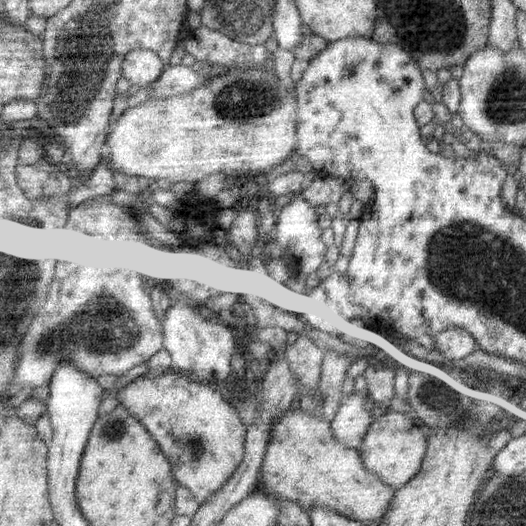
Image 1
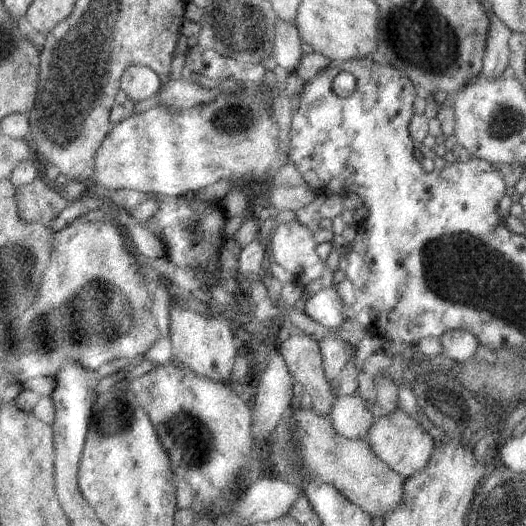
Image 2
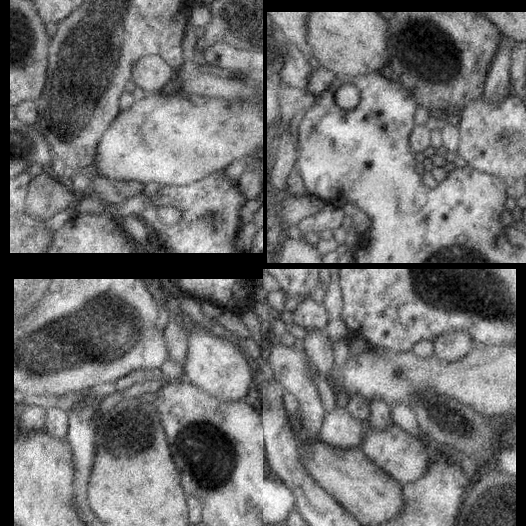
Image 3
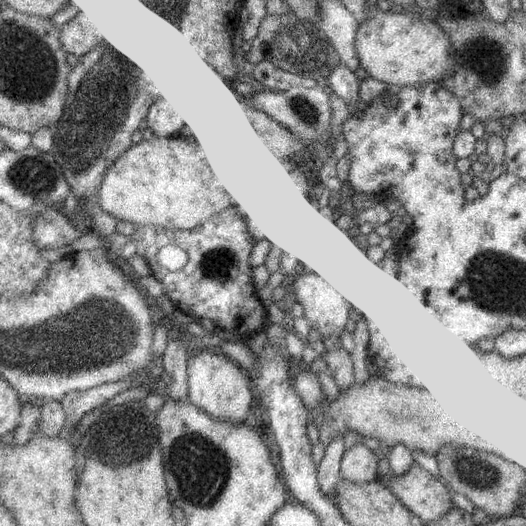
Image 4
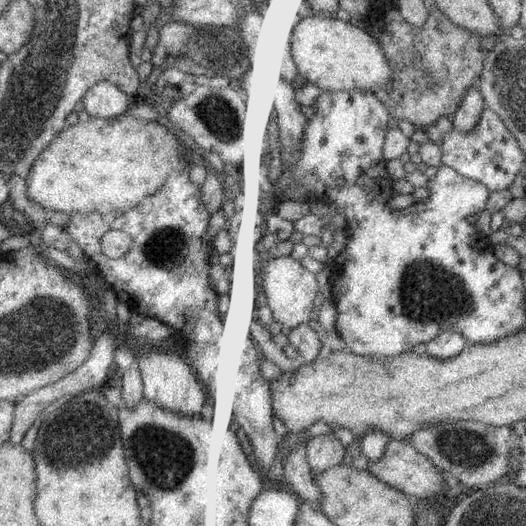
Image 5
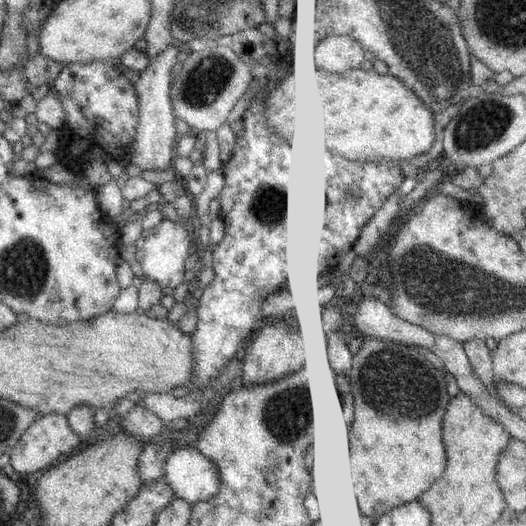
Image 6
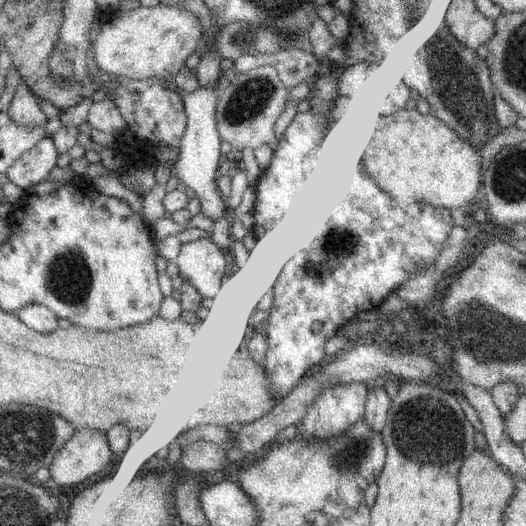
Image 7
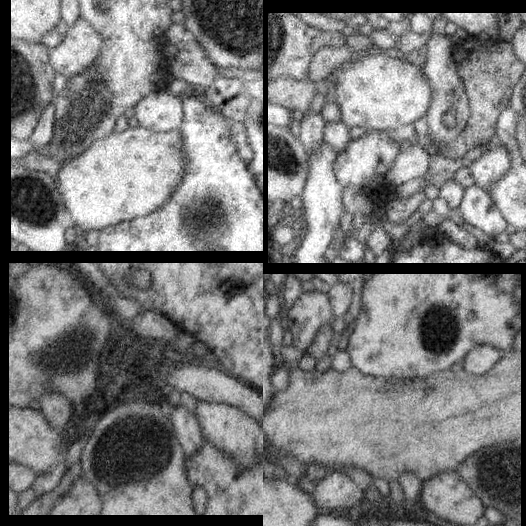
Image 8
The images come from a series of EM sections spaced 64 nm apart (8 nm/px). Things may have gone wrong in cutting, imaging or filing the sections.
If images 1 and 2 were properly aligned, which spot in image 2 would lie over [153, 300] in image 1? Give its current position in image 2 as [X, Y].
[157, 288]

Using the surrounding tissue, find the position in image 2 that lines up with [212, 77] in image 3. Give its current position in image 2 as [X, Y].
[203, 88]

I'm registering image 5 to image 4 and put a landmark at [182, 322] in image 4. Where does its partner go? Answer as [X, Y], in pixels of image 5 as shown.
[131, 312]

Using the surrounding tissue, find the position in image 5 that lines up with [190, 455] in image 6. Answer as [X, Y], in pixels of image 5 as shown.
[279, 494]

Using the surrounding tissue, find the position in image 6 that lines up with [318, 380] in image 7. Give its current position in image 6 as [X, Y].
[260, 343]

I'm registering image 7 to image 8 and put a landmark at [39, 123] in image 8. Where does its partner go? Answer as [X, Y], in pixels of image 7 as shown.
[505, 99]

